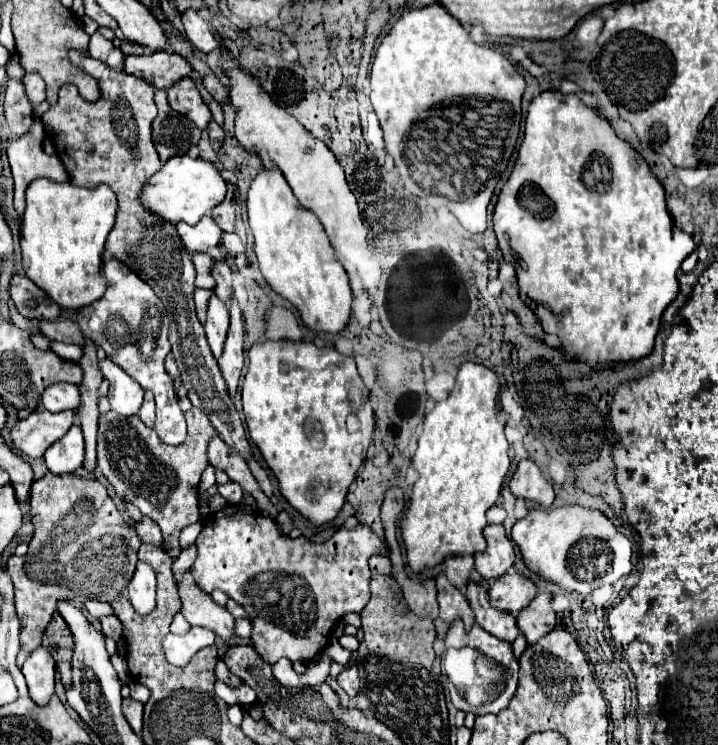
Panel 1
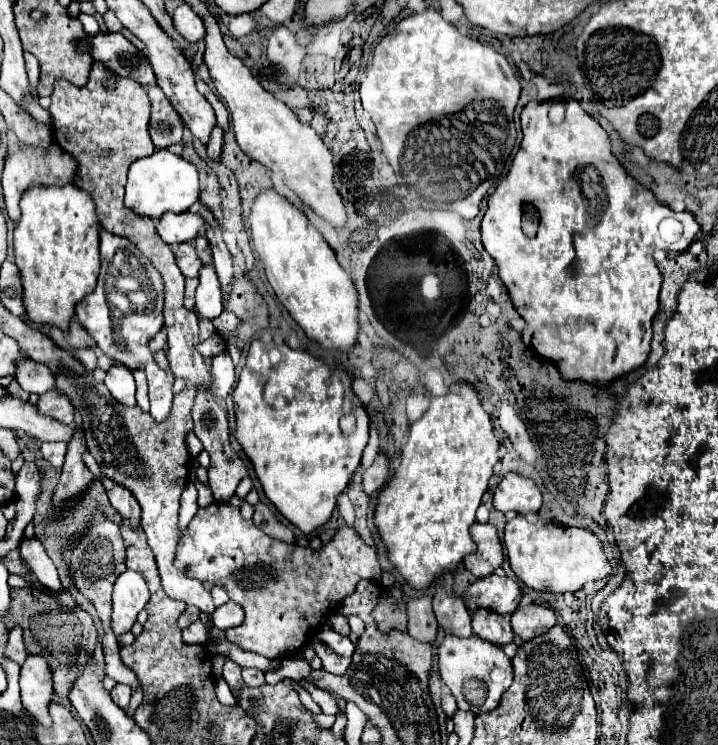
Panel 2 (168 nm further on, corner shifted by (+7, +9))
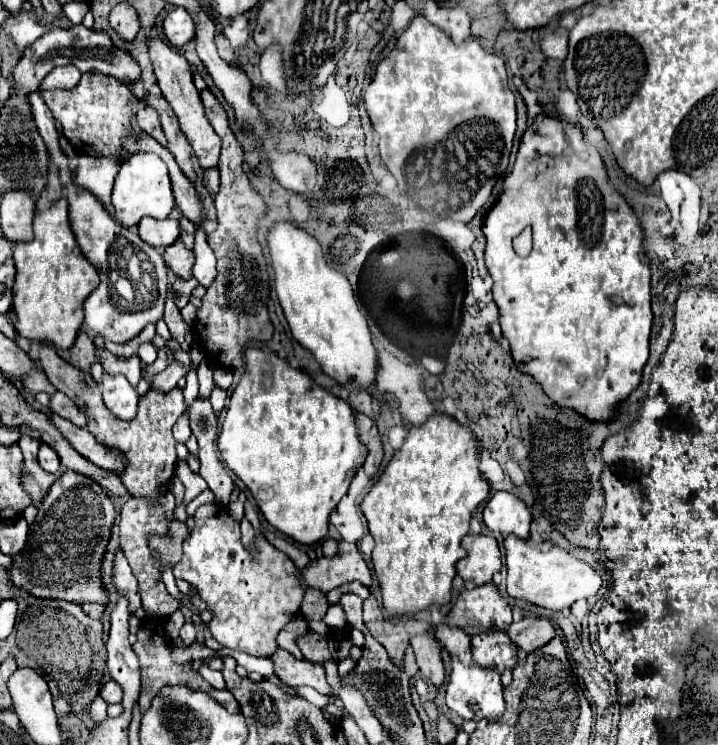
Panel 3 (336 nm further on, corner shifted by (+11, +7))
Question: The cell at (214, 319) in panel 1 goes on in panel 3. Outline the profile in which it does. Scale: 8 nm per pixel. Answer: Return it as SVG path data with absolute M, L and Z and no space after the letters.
M202 226L196 228L196 244L194 244L194 256L196 256L196 264L192 268L194 278L202 284L202 286L210 286L216 278L216 258L212 248L206 242L206 232Z

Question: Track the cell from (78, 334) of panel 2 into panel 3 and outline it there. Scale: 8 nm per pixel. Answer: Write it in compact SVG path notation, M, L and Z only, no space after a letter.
M86 332L78 334L78 338L70 350L56 348L56 352L80 370L90 370L90 366L96 362L96 348L94 348L94 342L88 338Z

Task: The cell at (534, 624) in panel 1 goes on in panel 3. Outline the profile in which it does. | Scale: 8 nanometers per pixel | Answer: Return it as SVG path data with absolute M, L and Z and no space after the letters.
M522 618L520 622L510 624L506 634L524 652L534 652L556 636L554 626L546 618Z

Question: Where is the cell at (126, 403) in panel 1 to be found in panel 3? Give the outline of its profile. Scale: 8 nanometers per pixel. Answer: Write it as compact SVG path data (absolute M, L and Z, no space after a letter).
M104 374L102 380L102 396L104 404L110 412L114 412L122 420L132 420L138 412L140 396L138 392L126 382L124 376L110 376Z

